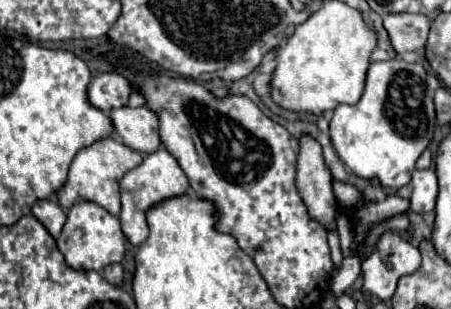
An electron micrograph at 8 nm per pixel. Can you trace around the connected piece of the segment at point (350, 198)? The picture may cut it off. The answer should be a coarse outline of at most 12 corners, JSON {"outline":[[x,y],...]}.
{"outline":[[334,180],[334,196],[342,208],[356,206],[362,194]]}

